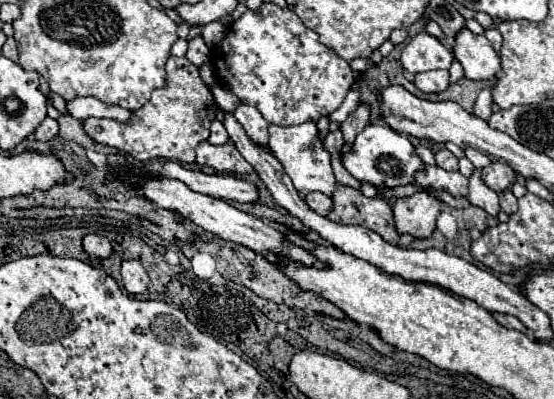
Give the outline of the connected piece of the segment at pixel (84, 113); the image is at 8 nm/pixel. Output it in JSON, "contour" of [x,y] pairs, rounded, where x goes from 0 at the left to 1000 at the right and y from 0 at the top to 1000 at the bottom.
{"contour":[[[137,243],[130,253],[123,253],[119,263],[123,288],[130,288],[134,298],[159,298],[159,293],[195,293],[195,298],[209,298],[209,303],[227,303],[235,298],[235,278],[209,268],[209,263],[191,263],[184,253],[177,253],[173,243]]]}

